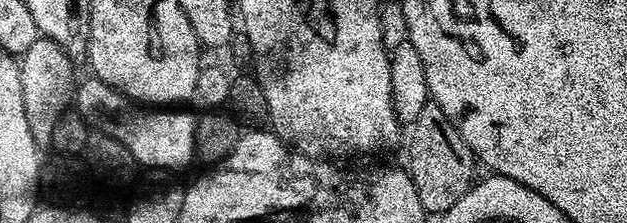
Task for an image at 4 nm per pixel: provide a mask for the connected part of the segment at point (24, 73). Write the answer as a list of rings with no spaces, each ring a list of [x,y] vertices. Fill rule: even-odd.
[[[38,37],[27,53],[20,58],[20,84],[23,90],[23,105],[31,135],[40,147],[53,142],[55,125],[59,117],[70,108],[75,97],[77,76],[73,69],[74,60],[57,42]]]

